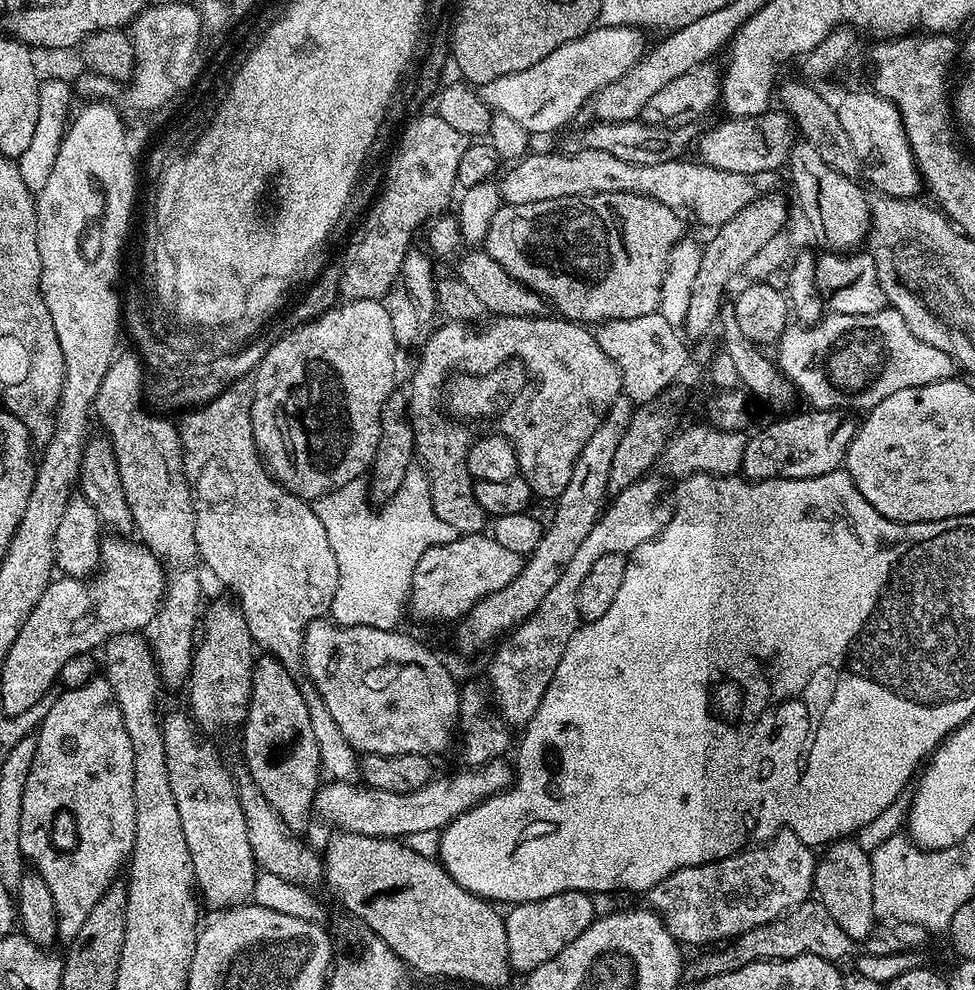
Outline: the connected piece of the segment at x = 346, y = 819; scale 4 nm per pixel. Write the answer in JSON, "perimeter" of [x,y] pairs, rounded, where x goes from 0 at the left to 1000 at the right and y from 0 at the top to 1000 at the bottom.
{"perimeter":[[[510,766],[501,768],[496,772],[487,775],[477,775],[477,780],[468,780],[465,784],[444,786],[437,794],[425,798],[421,802],[404,802],[396,798],[368,794],[361,790],[336,790],[325,799],[322,811],[322,820],[329,824],[336,832],[342,832],[342,837],[350,840],[363,840],[372,844],[392,844],[395,846],[418,846],[414,844],[427,844],[430,840],[450,841],[459,835],[465,828],[469,828],[475,820],[487,816],[498,806],[510,804],[513,800],[520,800],[527,792],[527,776],[520,767]]]}

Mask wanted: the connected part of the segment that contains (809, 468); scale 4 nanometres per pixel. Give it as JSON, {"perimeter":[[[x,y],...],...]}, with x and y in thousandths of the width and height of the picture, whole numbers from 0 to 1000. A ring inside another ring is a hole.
{"perimeter":[[[830,413],[829,416],[802,422],[769,440],[763,449],[760,476],[770,485],[822,485],[842,482],[843,479],[858,476],[867,466],[871,447],[875,444],[879,427],[869,413]]]}

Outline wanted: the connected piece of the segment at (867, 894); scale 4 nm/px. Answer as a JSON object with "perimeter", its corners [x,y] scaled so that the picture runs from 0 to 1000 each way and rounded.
{"perimeter":[[[874,846],[854,849],[837,873],[834,898],[838,910],[876,952],[887,951],[896,940],[895,881],[891,862]]]}

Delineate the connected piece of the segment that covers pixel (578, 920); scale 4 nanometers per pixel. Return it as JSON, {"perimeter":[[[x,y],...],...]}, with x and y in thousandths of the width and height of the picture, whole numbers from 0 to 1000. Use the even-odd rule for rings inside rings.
{"perimeter":[[[577,901],[568,903],[564,907],[522,916],[517,925],[519,947],[521,948],[521,975],[529,984],[546,982],[552,976],[556,976],[556,972],[564,972],[564,968],[571,966],[585,952],[589,952],[589,947],[593,947],[593,943],[603,938],[612,925],[607,914],[607,905],[602,901]]]}

